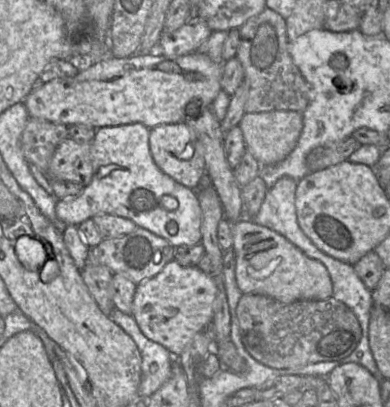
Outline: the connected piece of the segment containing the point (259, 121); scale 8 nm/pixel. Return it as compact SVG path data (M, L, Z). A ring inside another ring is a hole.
M296 111L246 113L240 127L249 151L261 165L272 165L284 160L295 148L303 128L303 116Z

